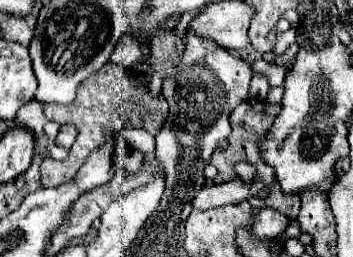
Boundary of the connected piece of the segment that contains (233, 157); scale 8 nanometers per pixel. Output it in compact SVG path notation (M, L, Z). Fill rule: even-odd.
M248 100L248 102L242 102L240 106L236 106L236 110L232 112L232 118L230 118L230 122L232 122L232 134L230 134L230 138L228 138L228 146L226 146L226 148L218 148L218 150L212 154L212 158L210 158L210 164L216 166L216 170L218 170L218 176L214 178L214 182L222 184L222 182L234 180L234 178L236 178L234 166L236 166L238 162L250 162L250 164L256 168L257 179L255 183L274 188L276 176L274 176L274 170L272 170L268 164L264 164L264 160L260 158L258 140L270 130L276 114L280 112L280 106L272 106L272 104L268 104L268 102L264 104L264 102L266 102L266 100Z

